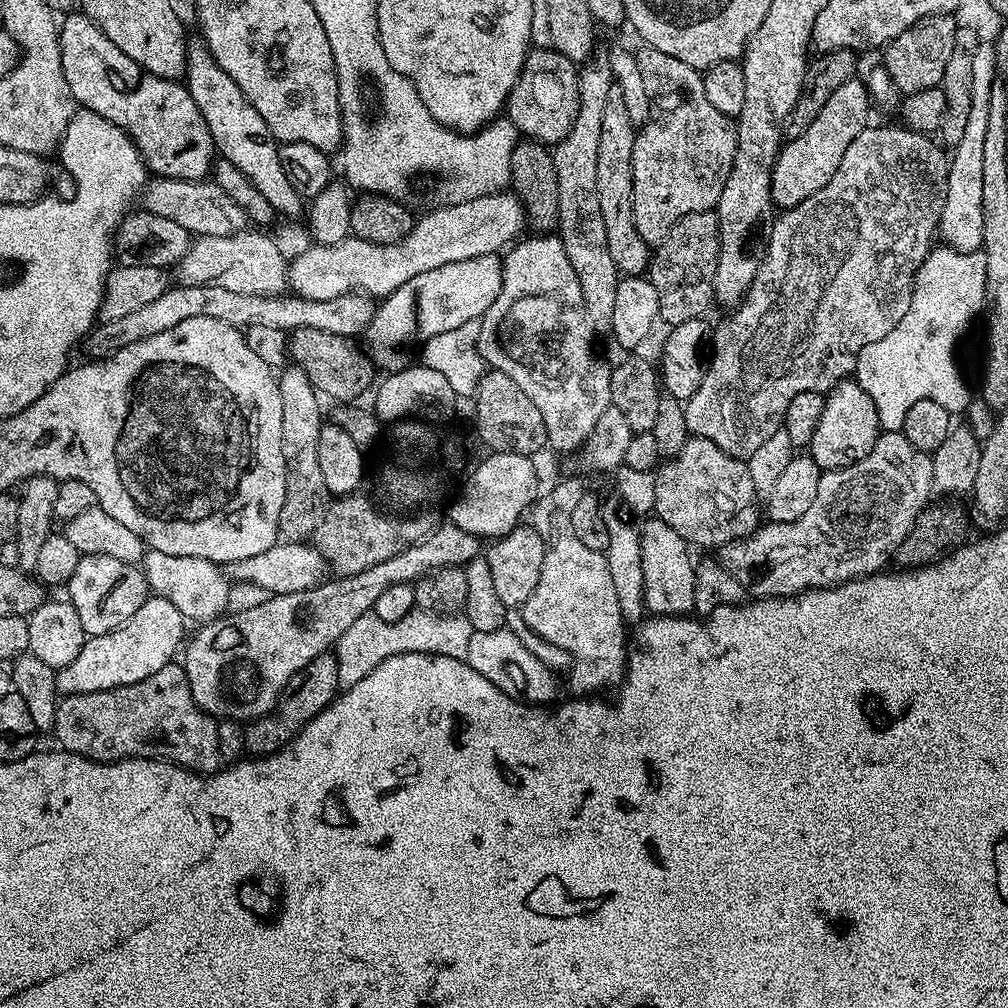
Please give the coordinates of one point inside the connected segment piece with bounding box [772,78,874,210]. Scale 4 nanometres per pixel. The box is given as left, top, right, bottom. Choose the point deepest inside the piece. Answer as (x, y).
(804, 164)

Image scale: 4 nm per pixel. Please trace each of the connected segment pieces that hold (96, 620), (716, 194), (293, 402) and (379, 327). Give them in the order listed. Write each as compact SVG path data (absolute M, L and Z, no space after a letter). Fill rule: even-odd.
M110 554L81 555L78 567L74 570L74 578L66 586L66 596L78 610L78 619L82 621L85 637L98 634L110 634L118 630L145 602L150 595L148 583L143 571L130 562L121 562L118 558L110 558Z
M641 47L641 52L635 53L638 62L638 70L642 70L642 79L646 86L646 94L650 102L648 120L636 133L634 142L634 154L632 155L632 209L634 210L634 226L638 234L649 244L655 246L661 244L666 234L686 214L698 214L699 212L711 212L715 209L718 198L722 198L722 186L726 186L726 178L730 175L730 166L734 162L734 150L736 149L736 124L733 117L724 116L720 110L706 99L703 75L697 69L686 66L686 62L678 62L678 58L670 58L670 54L662 54L662 50Z
M285 367L279 373L278 379L282 394L282 458L286 458L288 471L286 502L282 502L280 515L280 536L288 542L308 542L315 537L330 504L330 493L326 490L326 481L322 479L322 470L318 466L322 396L310 382L306 370L301 368Z
M496 254L470 258L466 262L450 262L450 266L438 266L438 270L426 270L426 274L418 274L418 278L410 278L410 282L383 297L362 337L363 347L373 365L380 370L385 368L383 371L388 374L399 372L409 367L408 348L423 346L427 340L434 338L434 334L446 334L446 330L458 330L458 326L466 322L479 320L486 310L490 310L494 298L498 298L498 290L502 290L501 267L501 257Z

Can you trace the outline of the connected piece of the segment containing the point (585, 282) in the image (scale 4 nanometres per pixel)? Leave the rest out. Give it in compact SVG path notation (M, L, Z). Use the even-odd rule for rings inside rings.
M601 54L589 59L579 69L578 102L580 109L574 120L570 134L551 149L554 158L554 170L558 170L558 210L560 223L558 235L564 244L566 258L578 274L578 286L582 286L582 298L586 302L588 317L597 333L611 333L614 322L614 294L618 290L621 273L616 271L614 258L610 258L610 246L606 246L606 222L602 222L602 206L598 202L598 138L602 134L602 114L606 111L606 97L614 91L614 81L607 55Z

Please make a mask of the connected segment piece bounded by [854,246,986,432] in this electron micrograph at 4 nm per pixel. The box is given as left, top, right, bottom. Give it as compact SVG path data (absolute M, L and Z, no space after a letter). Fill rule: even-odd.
M947 246L933 247L922 266L916 272L916 281L912 283L910 310L906 310L906 318L886 334L886 338L878 338L878 342L870 342L870 346L862 346L856 356L854 378L870 394L874 402L874 410L878 410L878 422L885 432L899 432L906 422L906 414L914 402L933 400L946 406L953 414L967 413L968 404L974 398L974 388L968 385L964 372L960 369L960 360L956 351L960 348L960 339L968 332L972 323L977 323L984 307L984 291L986 290L986 258L983 251L960 252Z

